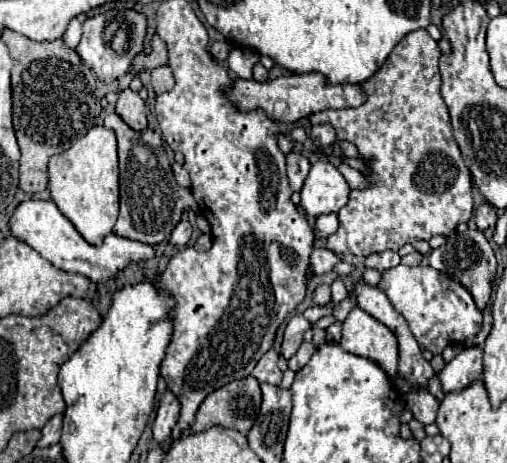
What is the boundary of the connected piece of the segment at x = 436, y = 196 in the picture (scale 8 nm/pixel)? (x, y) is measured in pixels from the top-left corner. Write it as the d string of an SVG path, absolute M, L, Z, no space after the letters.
M418 29L418 31L412 31L408 33L396 47L394 51L390 53L390 57L386 59L386 63L380 67L380 71L376 75L372 75L370 79L366 79L364 83L360 83L364 95L366 95L366 101L360 105L360 107L348 107L348 109L326 109L326 111L320 111L320 113L314 113L310 117L310 123L312 125L318 125L318 123L330 123L334 129L336 129L336 135L338 139L346 139L346 141L352 141L364 161L364 165L368 167L370 175L366 177L366 189L352 189L350 191L350 199L346 203L346 207L340 209L338 213L338 221L340 221L340 227L334 235L330 235L326 239L326 249L338 253L338 255L370 255L370 253L376 253L376 251L386 251L386 249L392 249L392 251L398 251L404 243L412 243L416 245L420 239L424 241L430 241L434 235L450 235L458 223L468 223L468 219L472 217L472 177L470 177L470 171L460 155L460 149L454 141L454 135L452 135L452 125L450 125L450 115L448 115L448 109L446 109L446 103L440 95L440 71L438 71L438 59L440 59L442 51L438 49L438 43L428 35L426 29Z

